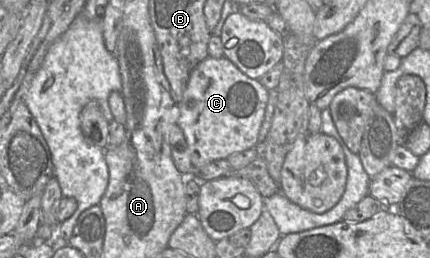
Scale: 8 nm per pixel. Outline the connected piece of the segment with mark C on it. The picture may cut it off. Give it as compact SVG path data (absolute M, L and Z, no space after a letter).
M207 57L191 72L183 98L178 103L179 117L177 125L182 129L193 169L198 169L210 162L227 159L229 156L256 147L258 134L264 119L265 108L269 99L269 90L259 80L242 73L226 57Z

